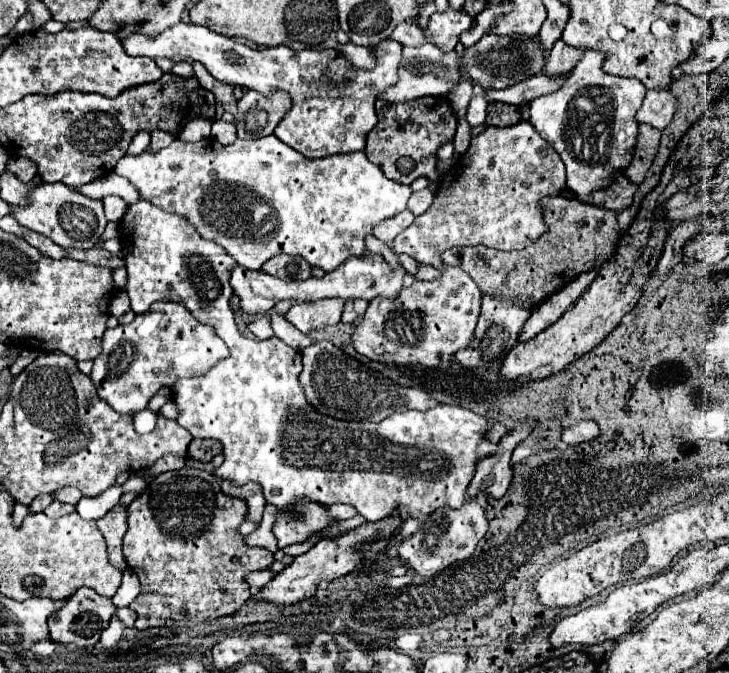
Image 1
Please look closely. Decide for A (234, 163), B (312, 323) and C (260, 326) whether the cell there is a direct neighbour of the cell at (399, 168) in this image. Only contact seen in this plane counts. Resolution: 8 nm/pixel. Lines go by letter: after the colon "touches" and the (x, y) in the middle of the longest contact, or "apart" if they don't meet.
A: touches (382, 170)
B: apart
C: apart

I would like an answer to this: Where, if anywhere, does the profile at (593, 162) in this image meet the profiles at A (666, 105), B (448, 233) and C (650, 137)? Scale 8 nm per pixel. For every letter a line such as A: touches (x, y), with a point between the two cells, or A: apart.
A: touches (639, 107)
B: touches (554, 150)
C: touches (633, 148)

